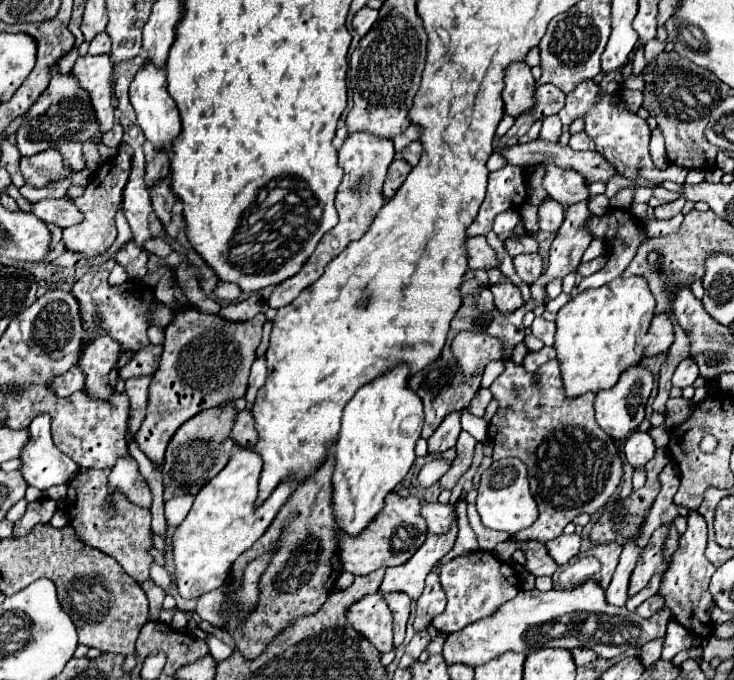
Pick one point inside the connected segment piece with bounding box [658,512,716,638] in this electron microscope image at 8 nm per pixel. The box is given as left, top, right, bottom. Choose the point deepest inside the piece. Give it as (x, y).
(685, 591)

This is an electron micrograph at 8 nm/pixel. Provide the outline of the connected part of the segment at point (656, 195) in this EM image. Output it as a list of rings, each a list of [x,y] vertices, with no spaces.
[[[658,186],[658,188],[654,188],[654,192],[652,192],[652,198],[650,198],[648,206],[656,208],[656,206],[660,206],[660,204],[666,204],[666,202],[672,202],[674,198],[678,198],[678,194],[674,194],[674,192],[668,192],[666,188]]]

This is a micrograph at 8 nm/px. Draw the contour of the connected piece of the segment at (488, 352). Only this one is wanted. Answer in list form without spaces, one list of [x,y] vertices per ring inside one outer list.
[[[460,332],[452,342],[454,356],[466,374],[476,374],[490,360],[502,360],[502,342],[484,332]]]

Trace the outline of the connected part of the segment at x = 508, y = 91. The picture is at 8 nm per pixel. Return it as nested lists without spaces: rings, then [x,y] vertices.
[[[526,62],[510,64],[510,70],[506,72],[506,88],[502,92],[504,100],[504,112],[512,118],[518,118],[520,114],[532,110],[536,106],[536,80],[530,72],[530,66]]]

